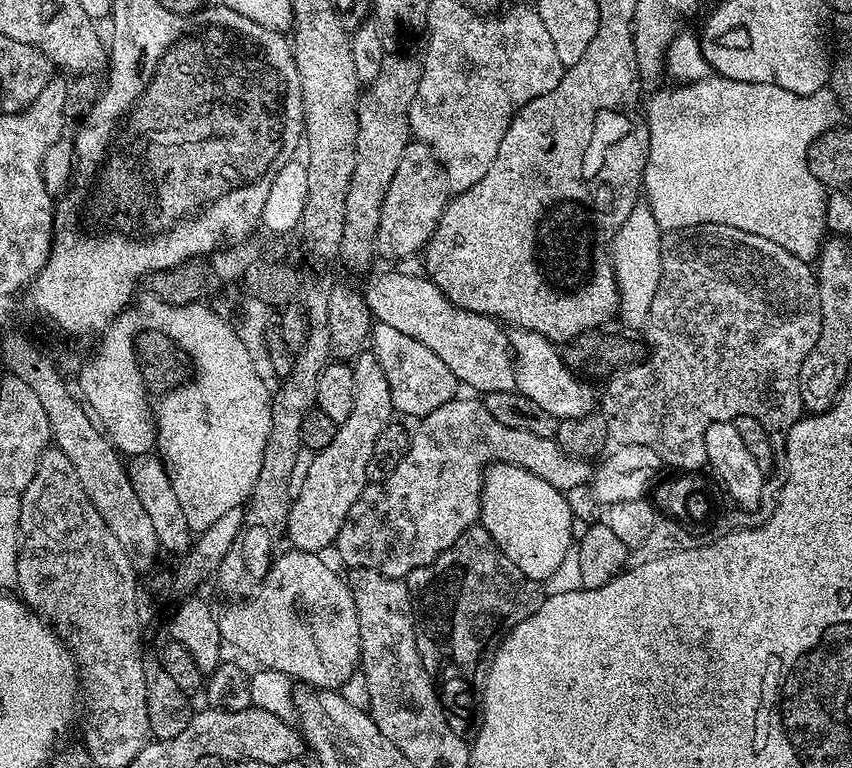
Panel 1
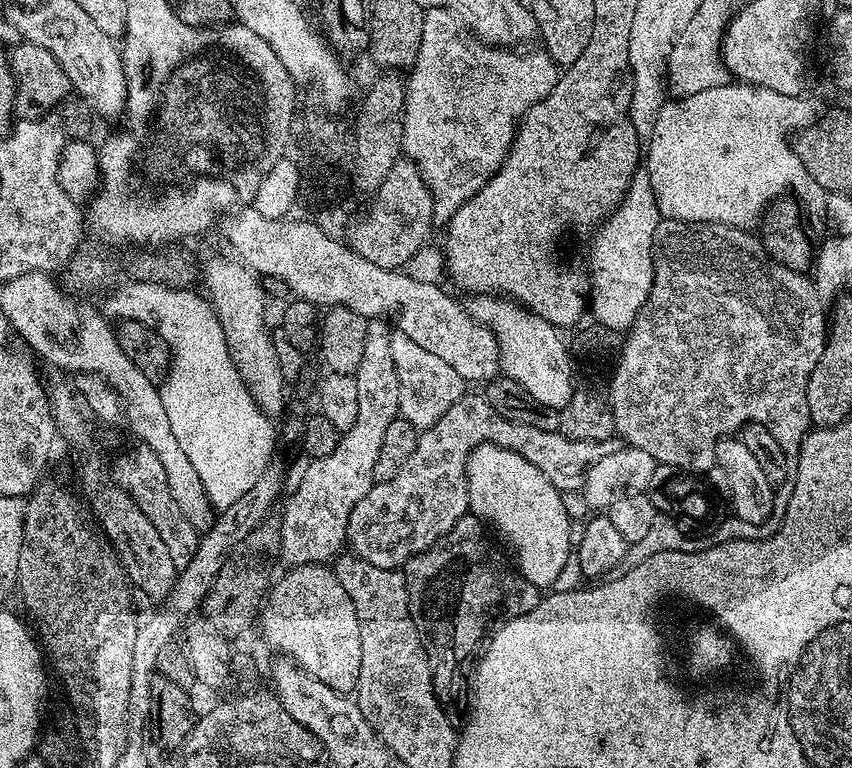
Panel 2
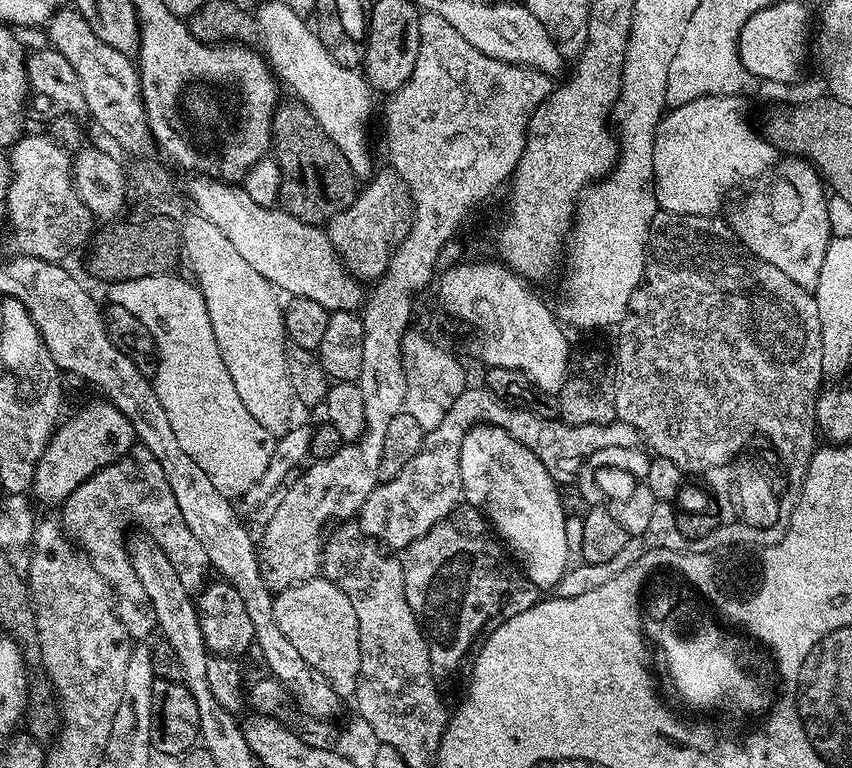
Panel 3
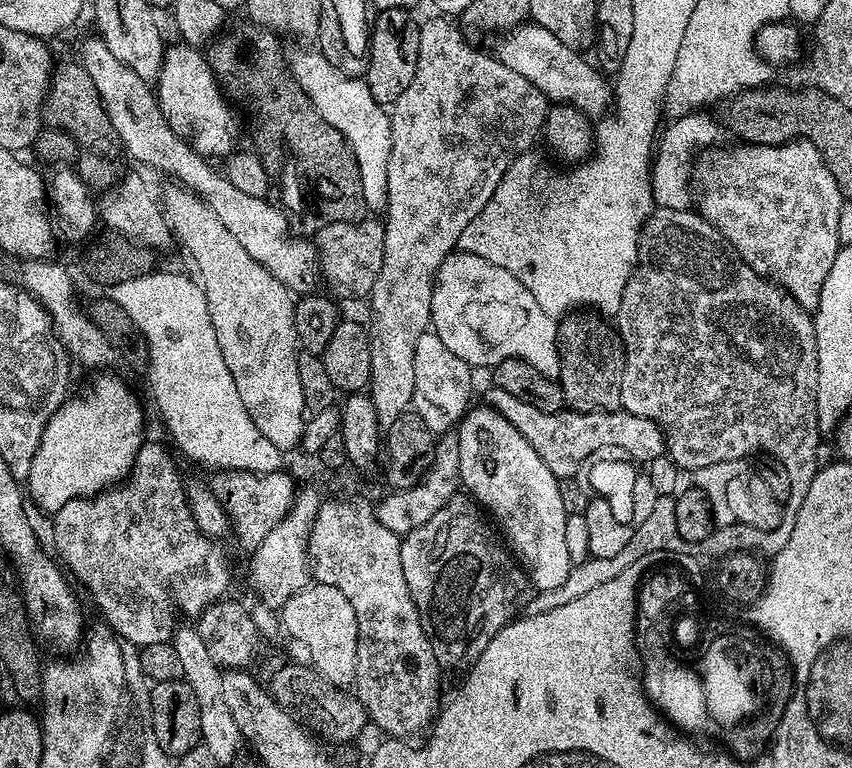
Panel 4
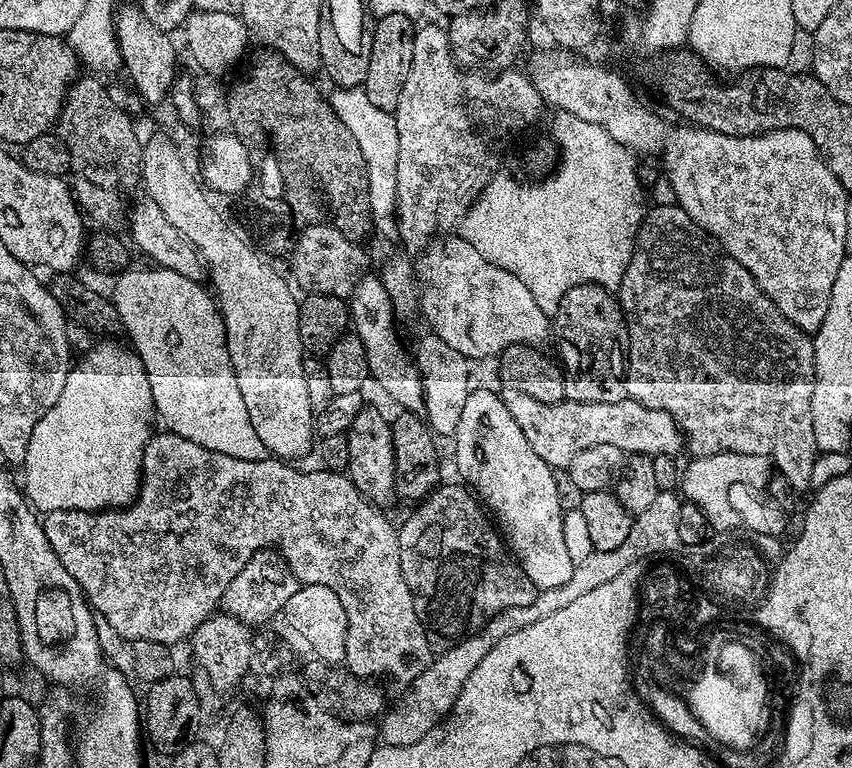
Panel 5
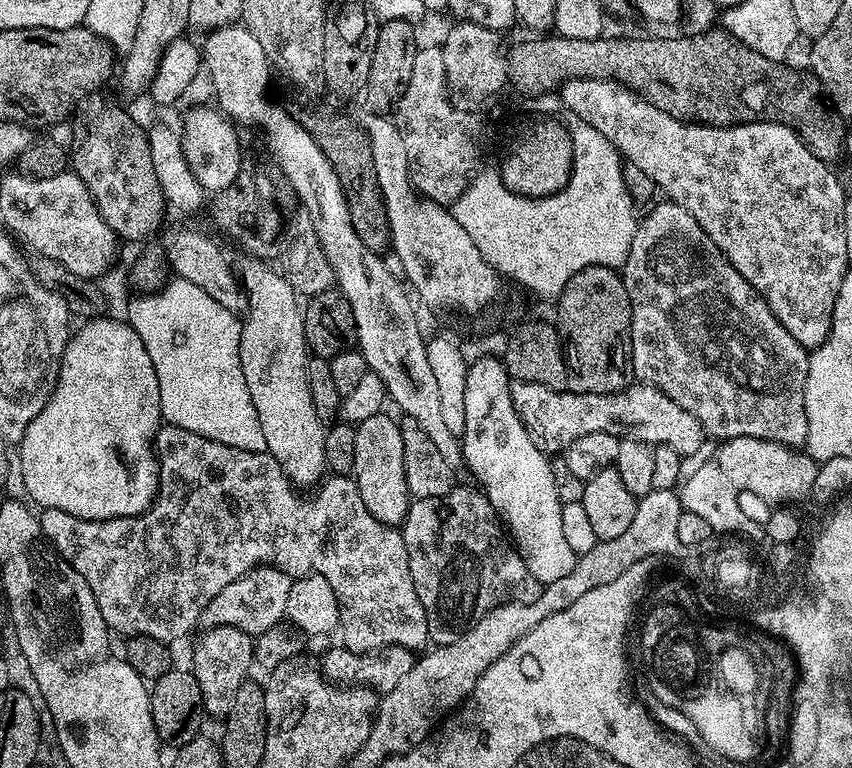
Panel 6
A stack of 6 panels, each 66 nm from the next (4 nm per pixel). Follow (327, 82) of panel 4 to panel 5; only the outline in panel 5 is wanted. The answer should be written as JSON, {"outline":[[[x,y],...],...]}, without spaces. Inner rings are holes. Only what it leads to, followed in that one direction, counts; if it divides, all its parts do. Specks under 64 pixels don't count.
{"outline":[[[363,87],[338,88],[330,92],[330,103],[334,114],[342,118],[346,130],[354,134],[358,142],[358,150],[366,166],[366,182],[370,186],[370,214],[372,227],[377,233],[395,237],[398,232],[396,218],[396,195],[398,194],[398,126],[393,113],[378,110],[370,98],[366,98]]]}

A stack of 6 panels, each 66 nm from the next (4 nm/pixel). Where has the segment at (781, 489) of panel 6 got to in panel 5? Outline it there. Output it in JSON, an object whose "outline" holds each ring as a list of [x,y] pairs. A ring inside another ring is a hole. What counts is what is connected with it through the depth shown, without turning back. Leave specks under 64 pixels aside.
{"outline":[[[723,452],[709,456],[697,456],[689,459],[688,469],[683,469],[678,481],[679,491],[687,503],[698,506],[702,514],[706,514],[709,525],[720,532],[728,532],[731,528],[740,528],[742,524],[741,509],[732,505],[732,487],[735,484],[749,484],[752,488],[767,489],[768,481],[774,468],[767,456],[758,454],[738,454]]]}

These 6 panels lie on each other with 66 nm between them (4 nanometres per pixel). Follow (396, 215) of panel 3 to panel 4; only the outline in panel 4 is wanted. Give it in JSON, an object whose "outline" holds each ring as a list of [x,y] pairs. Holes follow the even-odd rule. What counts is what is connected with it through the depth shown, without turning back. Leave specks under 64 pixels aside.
{"outline":[[[368,219],[346,224],[328,224],[325,228],[319,228],[314,234],[318,253],[318,272],[323,283],[324,280],[328,283],[327,291],[333,297],[364,296],[368,298],[372,295],[374,278],[378,278],[378,270],[382,270],[384,226],[379,219],[377,221]]]}

